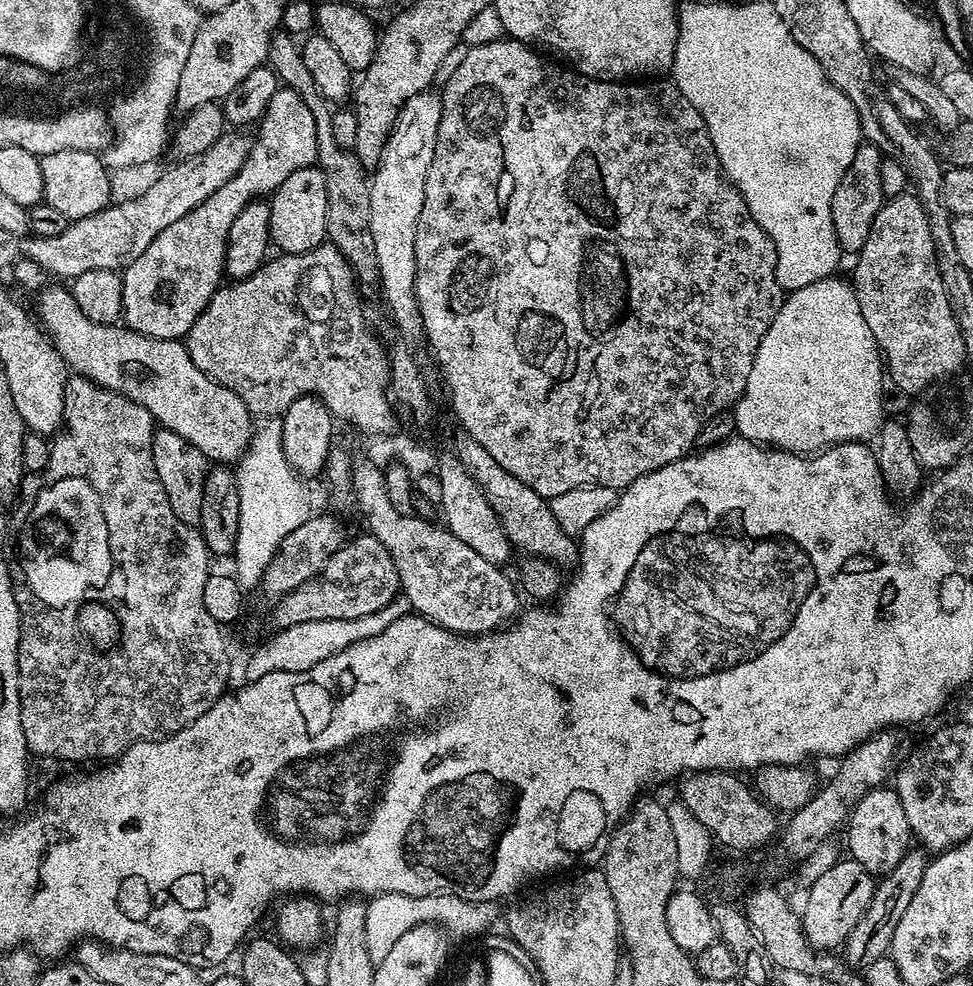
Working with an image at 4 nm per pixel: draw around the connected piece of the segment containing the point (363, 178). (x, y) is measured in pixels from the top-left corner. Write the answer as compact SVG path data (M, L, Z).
M278 30L272 35L268 47L267 63L276 74L276 79L283 87L293 88L310 106L310 114L314 114L316 127L316 159L318 166L326 178L326 230L327 239L348 260L352 271L361 281L375 285L378 280L376 255L374 254L374 238L370 234L370 176L358 162L355 152L343 148L334 138L332 126L333 109L329 101L314 86L314 78L310 78L310 70L306 70L306 62L302 62L300 44L297 37Z

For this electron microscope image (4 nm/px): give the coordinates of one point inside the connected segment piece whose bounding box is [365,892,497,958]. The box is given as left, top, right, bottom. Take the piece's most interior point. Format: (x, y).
(389, 915)

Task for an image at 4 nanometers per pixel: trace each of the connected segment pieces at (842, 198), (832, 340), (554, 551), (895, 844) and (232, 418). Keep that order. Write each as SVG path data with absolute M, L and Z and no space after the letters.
M867 142L861 143L854 154L854 162L846 166L846 174L842 174L842 182L838 182L838 190L834 190L832 199L832 217L834 218L834 234L840 243L841 253L857 254L862 250L869 237L870 226L875 215L885 204L886 197L882 190L882 162L885 157L879 147Z
M833 274L818 282L810 282L810 286L802 286L798 290L787 293L778 314L774 314L774 322L770 322L766 334L760 339L758 354L754 354L754 366L750 366L750 378L746 378L746 390L734 405L736 432L743 436L745 440L755 440L764 446L782 448L785 452L815 454L833 444L868 442L879 433L880 425L886 419L886 413L884 413L886 365L874 334L870 334L870 328L866 326L853 285L847 279L846 281L839 280L838 277L839 275Z
M498 466L495 469L488 468L486 473L480 473L476 480L486 494L495 516L499 518L511 546L519 551L524 550L522 552L527 555L543 558L561 569L575 569L579 565L579 543L558 526L545 497L540 496L530 489L530 486L526 486L524 482L518 481L518 478L514 478L508 471Z
M892 786L871 788L852 809L846 827L848 827L847 855L861 864L874 878L885 876L887 872L894 870L894 866L902 862L914 840L905 811L902 810L901 799Z
M67 287L46 289L36 304L36 312L45 333L73 373L87 376L98 386L112 392L120 392L130 398L130 402L138 402L138 406L150 410L153 421L159 427L174 430L174 434L182 434L182 438L193 444L204 455L205 460L228 466L239 461L248 449L254 427L253 413L249 412L246 402L242 402L242 398L234 394L234 390L222 386L213 376L207 376L194 364L188 353L187 343L147 336L119 323L96 324L86 318L86 314L82 314L78 302Z

